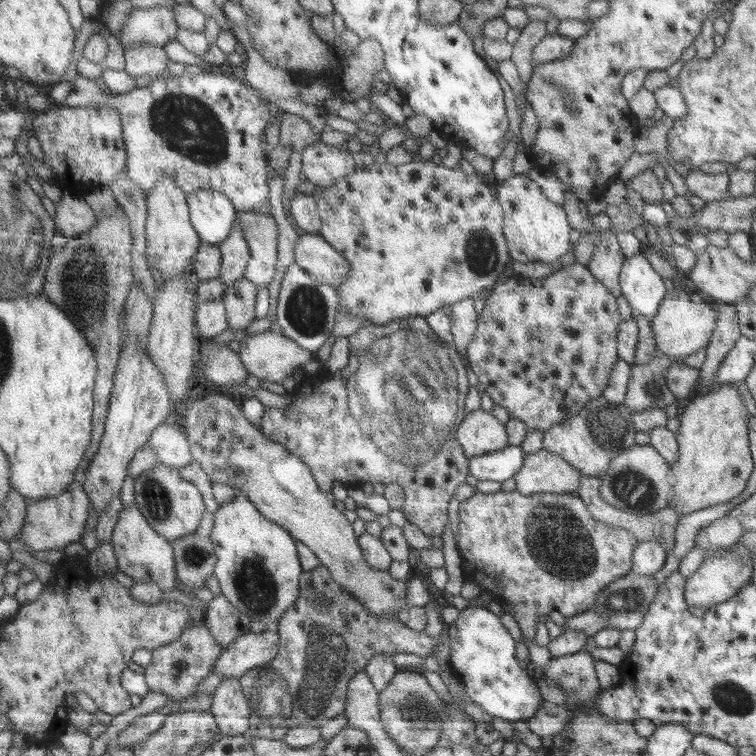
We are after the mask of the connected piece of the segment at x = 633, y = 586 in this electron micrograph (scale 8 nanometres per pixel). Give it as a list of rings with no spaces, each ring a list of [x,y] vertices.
[[[630,571],[603,588],[588,611],[608,617],[613,629],[636,630],[642,624],[648,606],[654,602],[658,586],[654,575]]]

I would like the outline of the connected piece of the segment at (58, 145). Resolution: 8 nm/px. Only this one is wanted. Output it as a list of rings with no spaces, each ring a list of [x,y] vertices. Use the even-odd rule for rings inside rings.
[[[62,104],[31,116],[34,136],[44,152],[44,164],[56,175],[56,186],[62,192],[86,192],[102,188],[127,166],[127,144],[123,139],[122,117],[110,105],[67,107]]]

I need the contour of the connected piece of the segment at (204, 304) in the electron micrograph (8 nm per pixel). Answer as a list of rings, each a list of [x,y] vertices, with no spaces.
[[[222,298],[199,302],[196,306],[196,324],[199,325],[200,336],[205,339],[213,339],[216,334],[231,328]]]

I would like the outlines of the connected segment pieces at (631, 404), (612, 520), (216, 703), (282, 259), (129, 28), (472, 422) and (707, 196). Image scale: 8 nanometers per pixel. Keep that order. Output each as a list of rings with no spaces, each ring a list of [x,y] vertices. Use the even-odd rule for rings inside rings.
[[[656,350],[655,357],[644,365],[632,365],[630,386],[627,388],[625,406],[632,414],[652,409],[666,409],[669,405],[682,405],[682,400],[672,394],[664,379],[666,370],[674,359]]]
[[[585,476],[581,477],[581,482],[576,492],[578,497],[581,497],[584,503],[590,508],[591,515],[602,523],[611,524],[614,527],[623,528],[624,530],[631,532],[639,542],[645,542],[646,540],[653,540],[654,537],[660,537],[663,540],[663,546],[667,549],[667,554],[674,548],[675,545],[675,528],[678,524],[679,518],[678,511],[674,509],[674,506],[670,505],[663,508],[662,511],[654,513],[629,513],[624,509],[616,508],[613,504],[608,504],[599,492],[602,487],[603,481],[599,477]]]
[[[224,678],[213,694],[210,712],[218,721],[219,731],[224,735],[244,735],[251,716],[249,698],[242,694],[240,680]]]
[[[281,171],[272,178],[272,200],[270,203],[270,213],[276,220],[278,226],[278,257],[274,266],[274,276],[268,284],[269,313],[272,329],[277,329],[276,310],[277,300],[280,293],[281,283],[286,273],[286,268],[294,262],[294,244],[298,239],[298,234],[293,225],[288,221],[285,210],[282,205],[282,197],[284,194],[284,178],[285,172]]]
[[[166,6],[133,8],[123,24],[121,38],[116,38],[123,50],[140,43],[163,47],[176,38],[179,29],[174,13]]]
[[[482,408],[468,413],[457,432],[467,456],[481,456],[506,448],[506,430],[490,411]]]
[[[693,169],[683,177],[683,181],[690,193],[699,196],[706,202],[728,200],[732,197],[728,191],[729,172],[710,174]]]

